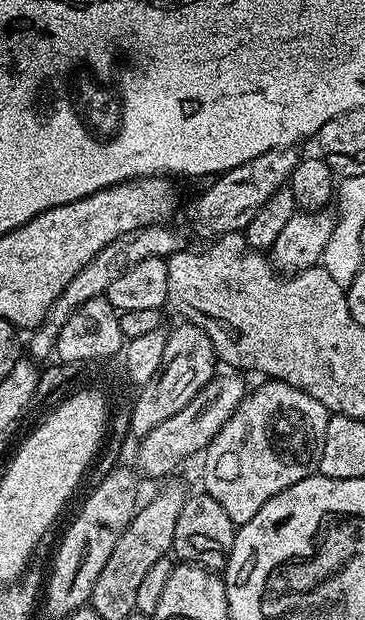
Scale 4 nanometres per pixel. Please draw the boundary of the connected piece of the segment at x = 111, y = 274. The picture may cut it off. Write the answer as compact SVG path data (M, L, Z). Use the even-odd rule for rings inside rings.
M170 224L150 225L144 229L133 231L129 235L125 235L121 239L117 239L113 243L109 243L109 247L105 247L101 251L97 251L97 255L93 255L93 259L89 264L81 269L69 281L69 286L65 287L65 291L54 301L53 307L47 313L45 321L38 328L30 332L29 351L28 353L34 360L50 357L54 354L56 339L62 325L68 321L71 314L84 302L106 294L107 288L111 283L120 279L121 275L131 271L135 264L141 263L147 257L162 257L164 259L173 253L180 252L184 248L183 237L175 229L170 229Z

